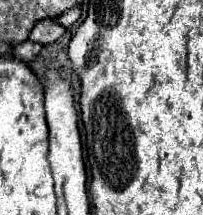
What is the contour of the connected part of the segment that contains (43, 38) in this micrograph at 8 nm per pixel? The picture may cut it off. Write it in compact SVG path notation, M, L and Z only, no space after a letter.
M46 18L32 28L30 40L40 44L50 44L50 42L56 42L62 34L64 34L64 28L54 18Z

